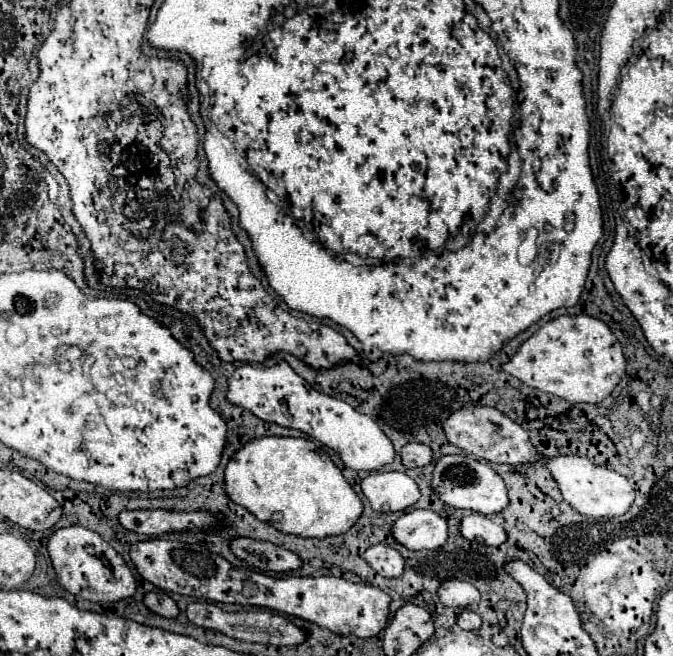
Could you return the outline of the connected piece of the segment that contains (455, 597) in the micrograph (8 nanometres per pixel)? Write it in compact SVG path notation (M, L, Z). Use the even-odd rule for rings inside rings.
M447 580L439 586L439 600L445 606L473 606L477 604L477 600L481 600L479 590L469 584L469 582L461 582L461 580Z

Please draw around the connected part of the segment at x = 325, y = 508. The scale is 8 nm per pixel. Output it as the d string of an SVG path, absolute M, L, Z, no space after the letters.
M267 436L251 440L239 448L225 466L225 492L227 496L247 508L257 520L275 526L279 532L301 538L325 538L345 534L361 516L363 504L355 490L347 484L341 470L326 455L321 456L317 446L307 438Z

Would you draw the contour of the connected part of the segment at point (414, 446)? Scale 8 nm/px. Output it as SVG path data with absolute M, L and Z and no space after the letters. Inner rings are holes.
M411 442L401 448L399 456L401 456L401 464L405 468L417 468L417 466L425 466L431 462L431 448L425 444Z

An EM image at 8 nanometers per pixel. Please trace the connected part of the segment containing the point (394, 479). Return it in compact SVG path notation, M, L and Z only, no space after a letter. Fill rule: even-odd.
M375 472L363 478L361 490L375 512L399 512L419 500L419 488L403 472Z

